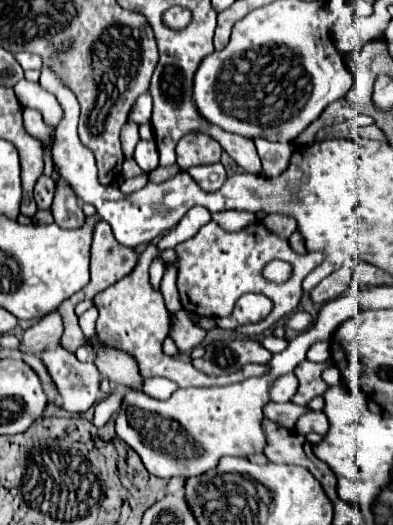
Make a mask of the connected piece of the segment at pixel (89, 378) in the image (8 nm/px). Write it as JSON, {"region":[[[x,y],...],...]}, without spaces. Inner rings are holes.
{"region":[[[63,347],[45,349],[41,359],[53,377],[59,395],[61,407],[69,413],[85,413],[99,397],[99,383],[101,373],[97,371],[95,363],[91,361],[77,361],[73,353],[65,351]]]}

